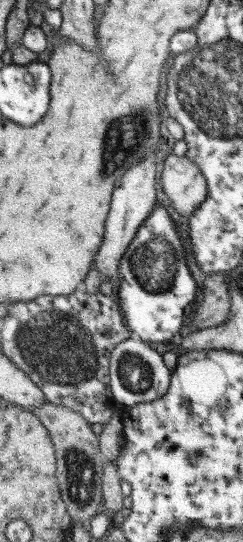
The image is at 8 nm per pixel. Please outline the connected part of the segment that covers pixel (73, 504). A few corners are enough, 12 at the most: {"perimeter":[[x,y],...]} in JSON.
{"perimeter":[[47,401],[32,413],[57,451],[72,520],[103,503],[107,461],[92,423]]}

